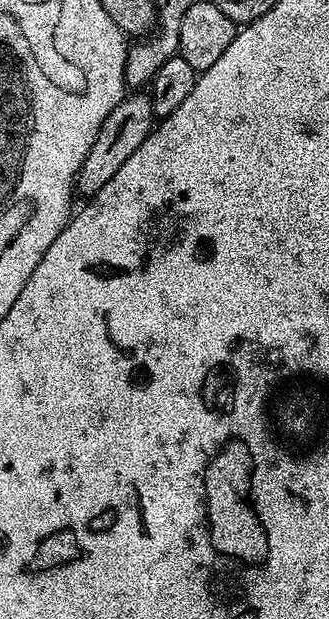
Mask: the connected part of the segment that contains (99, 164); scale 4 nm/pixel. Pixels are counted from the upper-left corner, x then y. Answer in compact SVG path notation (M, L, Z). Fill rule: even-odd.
M144 93L125 94L124 100L114 105L110 117L102 121L102 129L98 129L98 137L94 137L94 145L90 145L90 153L76 175L76 191L88 195L84 197L95 197L102 185L106 185L106 181L110 181L110 177L114 177L114 173L118 173L118 169L122 169L122 164L138 150L138 145L146 141L153 126L151 98Z

